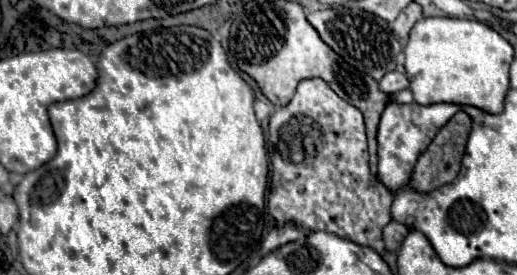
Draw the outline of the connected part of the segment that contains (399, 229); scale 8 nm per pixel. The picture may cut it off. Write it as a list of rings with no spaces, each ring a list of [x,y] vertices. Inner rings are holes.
[[[388,224],[384,228],[384,242],[386,242],[386,248],[388,250],[398,250],[404,236],[408,234],[410,230],[404,226],[404,224]]]

